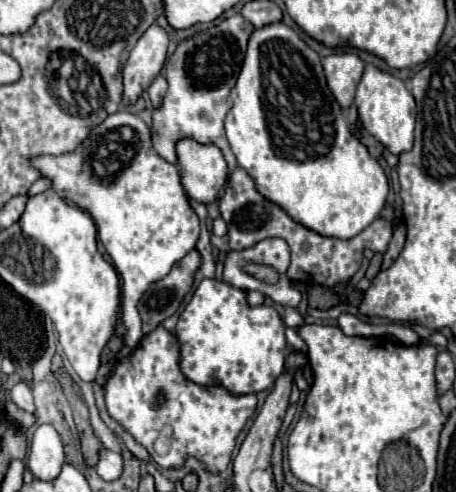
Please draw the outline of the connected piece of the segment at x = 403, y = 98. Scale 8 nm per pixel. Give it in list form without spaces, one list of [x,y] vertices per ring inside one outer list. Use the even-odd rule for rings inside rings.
[[[369,63],[365,67],[363,79],[357,87],[355,105],[359,109],[359,117],[365,125],[365,129],[371,135],[375,135],[377,141],[381,141],[385,147],[389,147],[391,153],[399,155],[403,151],[411,151],[417,107],[415,107],[415,99],[413,99],[411,91],[407,89],[407,85],[401,79],[397,79],[395,75],[381,71],[377,65]]]

